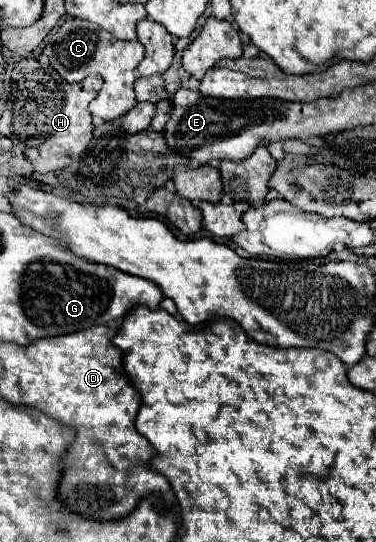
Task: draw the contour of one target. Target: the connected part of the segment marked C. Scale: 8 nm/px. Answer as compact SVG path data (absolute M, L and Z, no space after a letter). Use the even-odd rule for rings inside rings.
M65 19L65 23L51 33L45 47L51 67L65 77L65 81L81 81L89 73L99 73L103 77L103 89L91 101L91 115L97 115L105 121L113 121L119 115L125 115L137 101L133 93L135 69L145 55L145 47L139 41L119 41L111 33L99 29L97 25L81 19Z

